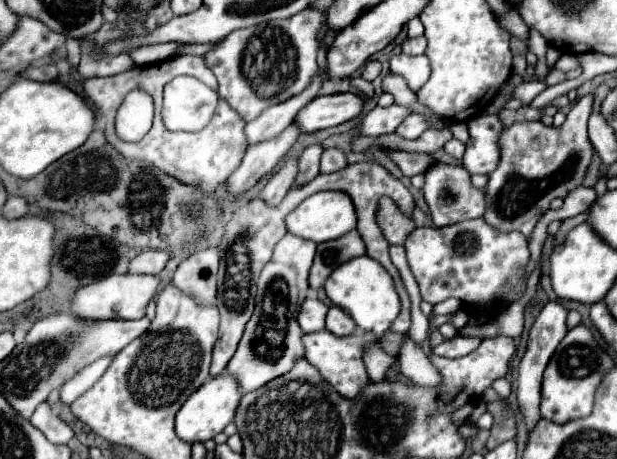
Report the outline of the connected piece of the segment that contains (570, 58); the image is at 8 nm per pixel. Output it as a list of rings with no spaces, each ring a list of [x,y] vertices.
[[[563,53],[555,64],[555,68],[563,72],[568,72],[579,67],[580,66],[579,61],[577,59],[577,55],[575,55],[574,53]]]

